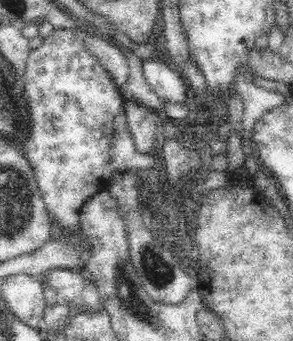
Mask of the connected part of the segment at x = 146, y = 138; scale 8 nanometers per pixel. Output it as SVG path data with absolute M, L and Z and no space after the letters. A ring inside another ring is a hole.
M136 100L124 103L128 128L134 134L138 152L148 154L154 147L154 133L161 130L160 121L152 109L139 104Z

